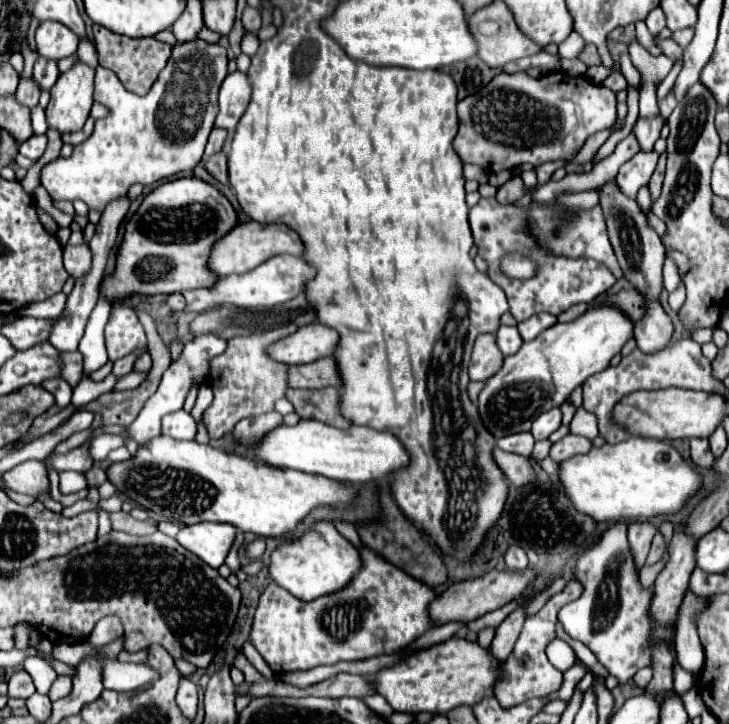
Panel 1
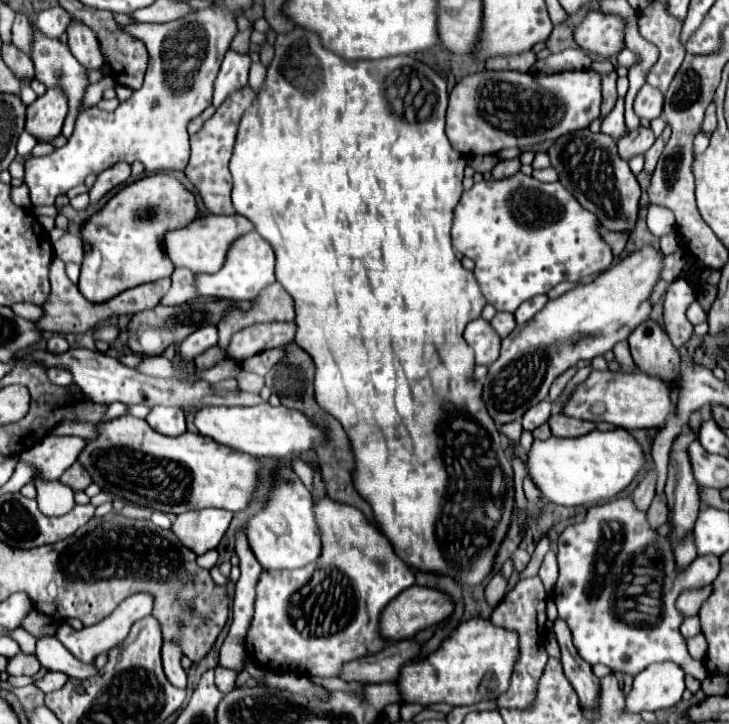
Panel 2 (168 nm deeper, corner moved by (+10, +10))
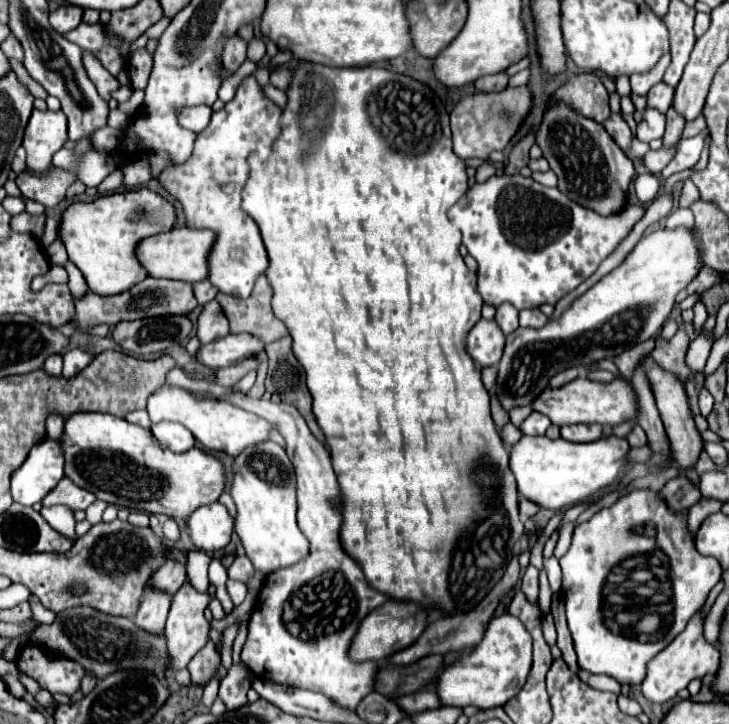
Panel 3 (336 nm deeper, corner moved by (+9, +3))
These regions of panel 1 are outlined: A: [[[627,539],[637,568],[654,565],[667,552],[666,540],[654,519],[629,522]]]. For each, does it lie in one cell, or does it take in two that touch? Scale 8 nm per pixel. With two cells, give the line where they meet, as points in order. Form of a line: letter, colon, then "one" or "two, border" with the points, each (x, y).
A: two, border (658, 531), (651, 538), (645, 563)

